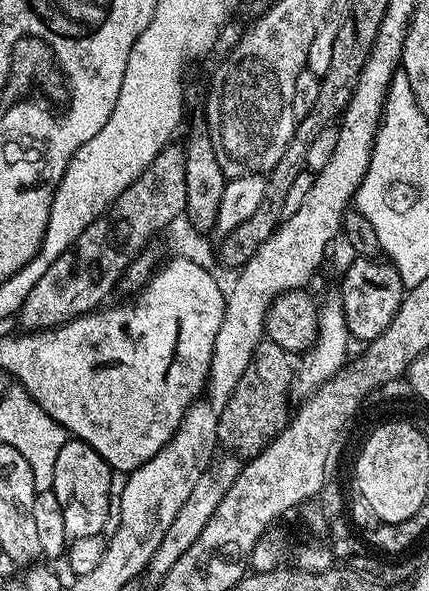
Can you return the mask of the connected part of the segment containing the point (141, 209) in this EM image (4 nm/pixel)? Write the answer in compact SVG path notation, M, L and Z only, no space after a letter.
M170 143L147 163L147 171L123 191L113 201L112 205L105 210L105 214L96 217L93 222L85 228L83 235L51 267L47 267L46 273L40 277L39 283L31 287L31 295L23 303L19 314L21 329L25 331L40 331L43 329L53 329L56 325L65 325L68 321L75 320L76 317L82 317L84 313L92 313L104 306L110 300L109 296L116 290L121 282L124 273L130 263L140 254L148 245L153 236L164 231L168 224L176 216L184 214L185 204L187 203L187 171L185 170L185 151L180 144Z

